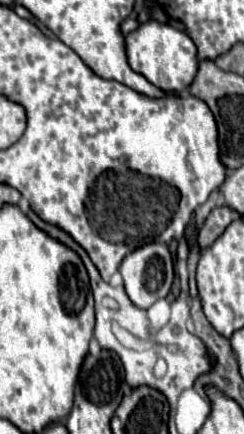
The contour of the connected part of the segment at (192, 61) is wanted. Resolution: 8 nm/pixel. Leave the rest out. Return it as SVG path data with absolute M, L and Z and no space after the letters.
M150 20L126 36L126 48L132 70L144 74L164 92L176 92L180 96L188 94L190 84L198 72L198 50L186 32L176 30L170 24Z

